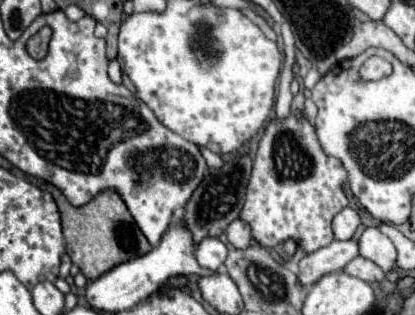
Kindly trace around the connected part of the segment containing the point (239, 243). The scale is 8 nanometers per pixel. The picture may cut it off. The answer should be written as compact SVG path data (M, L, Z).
M234 220L228 230L226 230L226 236L228 236L228 242L234 246L234 248L248 248L250 242L252 242L252 234L250 234L250 228L244 220Z

